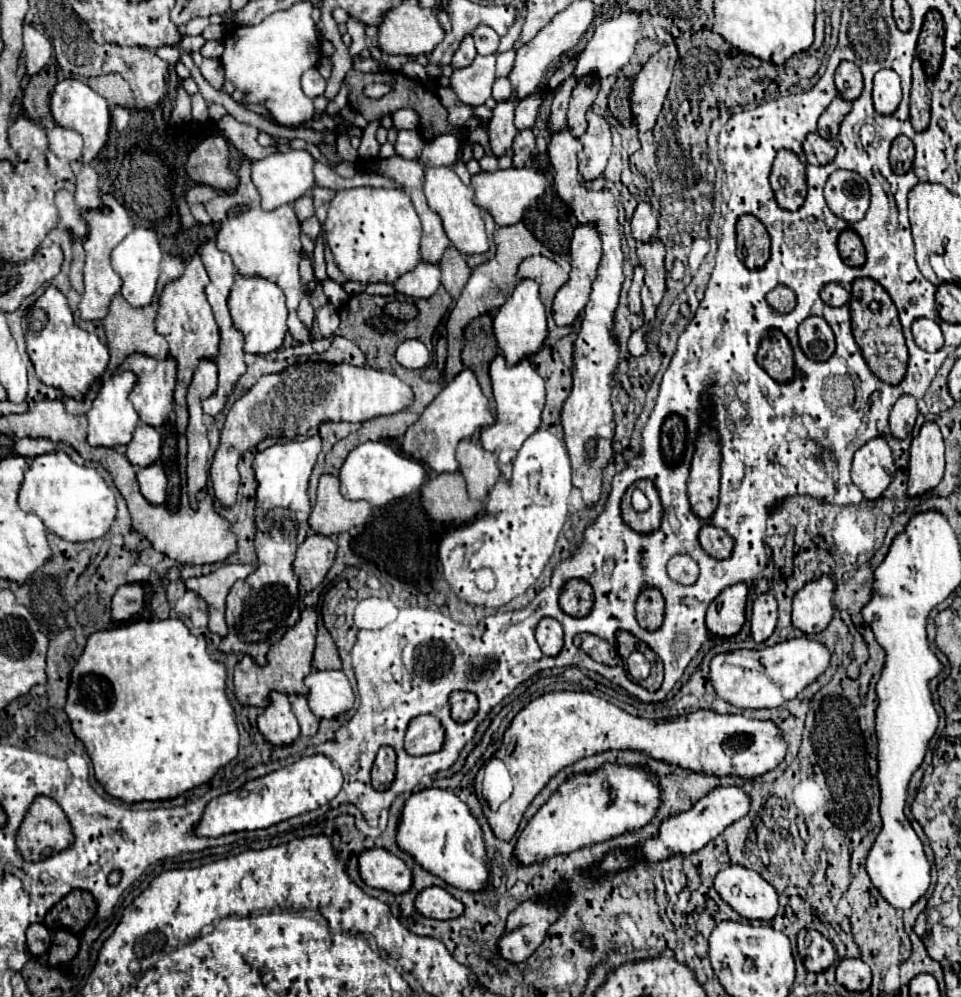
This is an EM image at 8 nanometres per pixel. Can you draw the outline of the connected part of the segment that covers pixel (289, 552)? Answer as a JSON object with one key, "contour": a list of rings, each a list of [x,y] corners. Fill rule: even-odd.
{"contour":[[[321,438],[277,442],[255,456],[257,478],[257,508],[255,508],[255,546],[259,568],[233,584],[227,596],[227,626],[229,634],[221,640],[221,652],[249,654],[259,666],[267,664],[269,648],[299,620],[299,576],[293,570],[297,548],[309,534],[311,502],[307,496],[309,476],[321,452]]]}

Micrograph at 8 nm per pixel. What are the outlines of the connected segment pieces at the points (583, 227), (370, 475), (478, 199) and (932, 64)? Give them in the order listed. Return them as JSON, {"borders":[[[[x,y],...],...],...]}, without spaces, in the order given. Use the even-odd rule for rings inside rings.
{"borders":[[[[579,224],[573,232],[573,240],[571,240],[571,278],[569,282],[557,292],[555,300],[553,300],[553,318],[557,322],[557,326],[571,326],[575,322],[575,318],[579,316],[579,312],[585,308],[589,294],[591,294],[591,286],[595,282],[597,276],[597,268],[599,268],[599,260],[601,260],[601,236],[597,232],[595,224]]],[[[365,442],[353,448],[347,460],[341,466],[341,494],[347,500],[367,500],[371,506],[387,506],[393,500],[401,500],[413,492],[417,492],[427,478],[423,464],[415,462],[409,456],[397,454],[385,442]]],[[[509,168],[497,172],[483,172],[471,178],[471,188],[475,190],[475,204],[487,208],[499,226],[511,226],[521,222],[525,210],[545,194],[547,176],[533,168]]],[[[929,12],[925,16],[923,30],[917,40],[917,58],[923,64],[925,74],[935,80],[941,60],[943,60],[943,40],[945,40],[945,28],[943,28],[943,18],[939,12]]]]}

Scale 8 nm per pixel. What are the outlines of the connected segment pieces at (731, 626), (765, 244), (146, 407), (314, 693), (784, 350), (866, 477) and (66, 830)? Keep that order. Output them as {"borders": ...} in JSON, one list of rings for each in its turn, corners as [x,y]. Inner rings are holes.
{"borders":[[[[735,584],[719,594],[719,600],[707,610],[707,630],[715,636],[735,636],[745,622],[747,586]]],[[[745,214],[737,222],[737,256],[749,270],[759,270],[769,260],[769,234],[765,226],[751,214]]],[[[131,354],[121,366],[121,370],[131,370],[137,376],[137,382],[133,386],[133,392],[129,394],[129,400],[133,408],[137,410],[139,418],[143,424],[149,424],[153,428],[161,428],[163,422],[171,416],[173,412],[173,392],[175,392],[175,382],[177,382],[177,364],[173,358],[167,360],[155,360],[143,354]]],[[[313,670],[305,684],[309,686],[309,708],[317,718],[335,718],[353,708],[355,694],[343,670]]],[[[771,330],[767,338],[761,342],[761,348],[757,352],[757,362],[773,380],[781,384],[791,382],[795,376],[791,344],[779,330]]],[[[873,438],[855,452],[851,478],[867,500],[879,498],[893,480],[893,474],[895,462],[883,438]]],[[[39,796],[31,804],[17,836],[17,848],[27,860],[41,860],[41,856],[57,854],[75,842],[73,828],[61,806]]]]}

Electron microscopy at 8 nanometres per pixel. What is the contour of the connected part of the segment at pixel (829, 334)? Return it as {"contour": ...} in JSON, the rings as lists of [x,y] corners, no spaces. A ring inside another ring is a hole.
{"contour":[[[809,316],[799,326],[799,346],[811,360],[829,360],[835,354],[835,336],[831,326],[819,316]]]}

